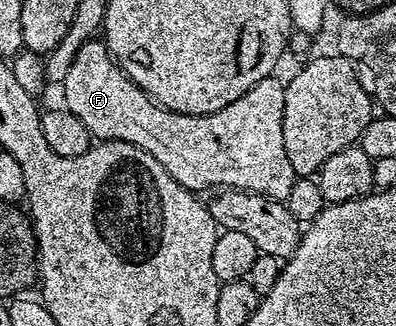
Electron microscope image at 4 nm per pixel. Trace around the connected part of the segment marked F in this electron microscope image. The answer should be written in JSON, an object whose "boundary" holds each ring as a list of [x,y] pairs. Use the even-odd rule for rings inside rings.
{"boundary":[[[91,41],[76,53],[60,91],[66,98],[65,110],[80,117],[95,140],[124,141],[152,153],[173,179],[195,193],[201,187],[214,187],[210,189],[251,191],[284,201],[292,189],[296,176],[284,153],[286,89],[281,78],[260,80],[244,97],[211,115],[181,115],[149,99],[118,68],[105,42]]]}

